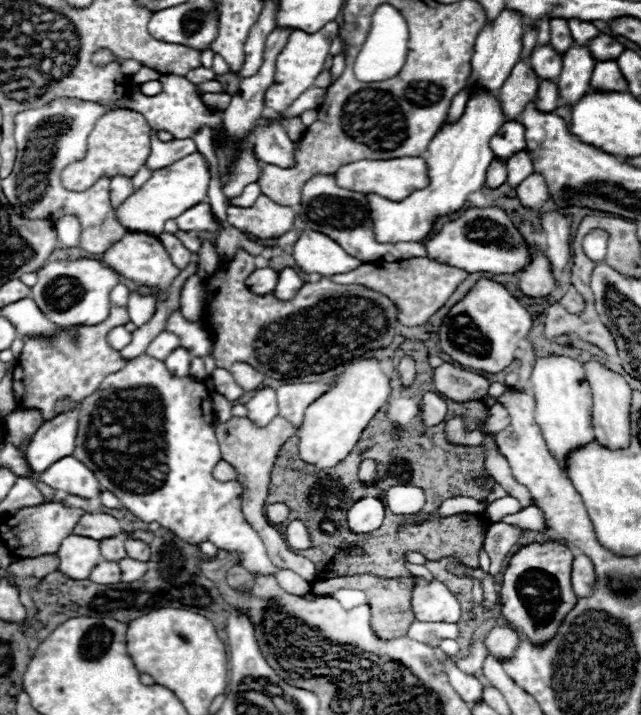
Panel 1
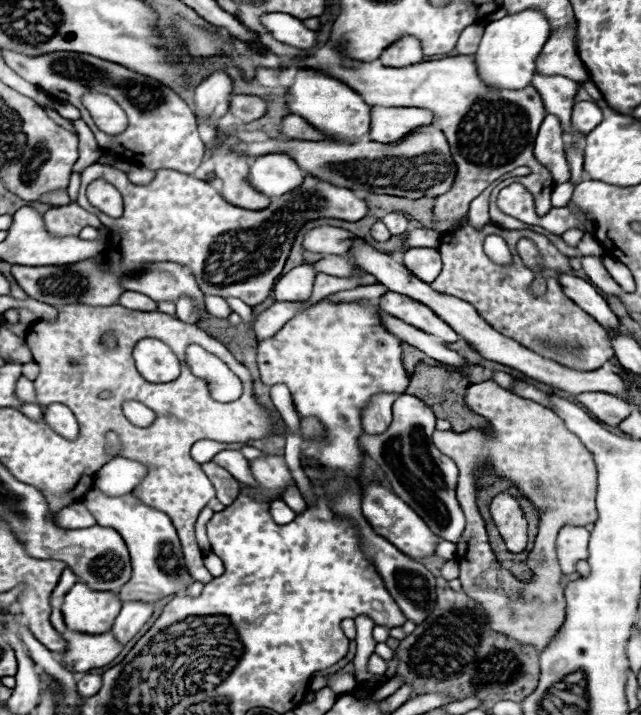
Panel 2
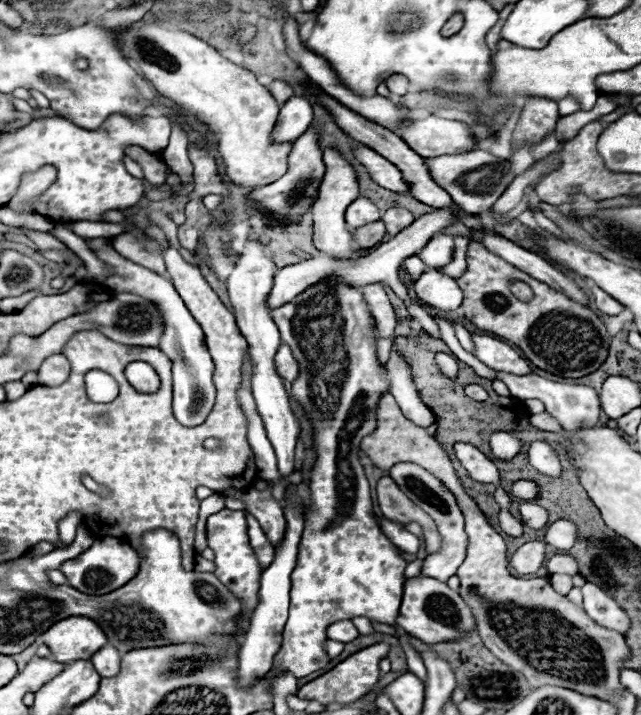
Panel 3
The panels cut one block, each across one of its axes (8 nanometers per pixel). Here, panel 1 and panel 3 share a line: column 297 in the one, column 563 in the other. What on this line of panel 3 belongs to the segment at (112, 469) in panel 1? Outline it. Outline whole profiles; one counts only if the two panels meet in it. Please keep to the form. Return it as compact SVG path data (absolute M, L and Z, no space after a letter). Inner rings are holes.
M552 574L550 582L552 582L554 590L562 592L562 594L568 594L572 590L572 586L574 586L572 584L572 576L568 576L568 574Z

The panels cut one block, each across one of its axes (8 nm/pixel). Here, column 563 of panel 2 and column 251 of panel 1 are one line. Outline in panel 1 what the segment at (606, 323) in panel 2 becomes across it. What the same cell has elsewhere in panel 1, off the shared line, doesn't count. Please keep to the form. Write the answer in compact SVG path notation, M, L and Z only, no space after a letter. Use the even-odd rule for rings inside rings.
M270 266L266 268L256 268L250 278L248 278L248 286L252 288L252 292L256 294L268 294L268 292L274 292L276 288L276 282L278 282L278 272Z

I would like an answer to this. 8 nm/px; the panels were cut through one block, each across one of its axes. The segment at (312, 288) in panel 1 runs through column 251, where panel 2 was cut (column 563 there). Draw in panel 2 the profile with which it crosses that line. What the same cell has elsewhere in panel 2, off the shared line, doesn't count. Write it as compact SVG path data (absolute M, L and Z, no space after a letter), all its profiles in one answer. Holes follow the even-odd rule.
M462 224L444 234L440 244L442 256L442 272L430 284L436 292L456 296L474 304L480 316L500 334L516 340L528 350L556 360L562 366L574 370L596 370L604 362L614 356L614 348L610 344L610 334L582 308L578 308L558 284L558 276L562 272L570 272L570 258L564 256L544 234L536 234L532 230L504 230L498 226L484 226L482 230L474 230L468 224ZM496 234L502 236L512 252L510 264L496 264L484 254L484 238ZM520 238L530 238L538 244L544 262L546 262L546 282L548 288L544 294L536 296L530 292L530 284L534 280L532 270L524 266L516 252L516 242Z

